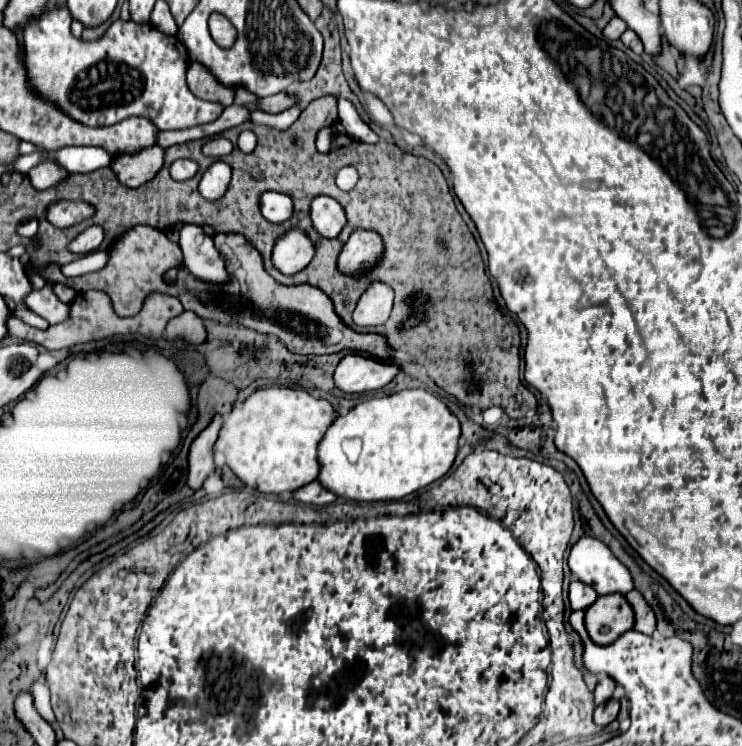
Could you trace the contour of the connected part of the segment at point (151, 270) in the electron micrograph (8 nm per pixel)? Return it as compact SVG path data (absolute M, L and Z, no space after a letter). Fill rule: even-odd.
M136 225L132 229L128 229L108 251L110 259L108 263L94 273L82 275L82 277L64 277L60 273L60 269L56 269L56 265L48 265L48 269L40 269L36 267L36 271L40 271L40 275L44 275L46 281L56 281L62 285L72 287L74 291L104 291L114 307L114 313L120 317L132 317L140 311L140 305L144 303L144 297L148 293L168 293L168 295L178 295L180 301L192 301L192 277L188 277L188 273L184 273L182 269L182 251L176 243L172 243L164 231L152 229L152 227L142 227ZM168 269L178 269L178 279L174 283L166 283L164 281L164 273Z

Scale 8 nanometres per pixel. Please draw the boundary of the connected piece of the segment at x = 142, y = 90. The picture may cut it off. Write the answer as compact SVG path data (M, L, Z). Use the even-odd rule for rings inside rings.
M46 9L40 17L32 19L24 29L26 45L26 73L30 89L44 101L54 103L70 119L88 127L108 127L126 117L140 115L150 119L158 129L184 129L202 123L216 121L222 113L222 105L212 105L198 99L186 85L188 53L176 37L168 37L158 31L152 23L134 21L114 21L106 35L98 41L86 43L70 33L72 17L68 9Z

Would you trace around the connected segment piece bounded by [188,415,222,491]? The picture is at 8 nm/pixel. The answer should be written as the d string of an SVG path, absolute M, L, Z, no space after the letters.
M216 415L212 419L212 423L194 439L192 447L190 447L190 473L188 473L188 485L198 491L202 487L202 483L206 481L206 477L210 473L214 473L216 465L214 465L214 443L218 439L218 431L222 425L222 417Z

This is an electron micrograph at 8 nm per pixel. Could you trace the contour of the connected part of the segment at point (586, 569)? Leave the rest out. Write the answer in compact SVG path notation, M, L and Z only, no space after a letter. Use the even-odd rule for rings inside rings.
M580 537L572 545L568 565L574 577L586 585L592 585L598 595L626 595L634 589L630 571L614 557L608 545L594 537Z

